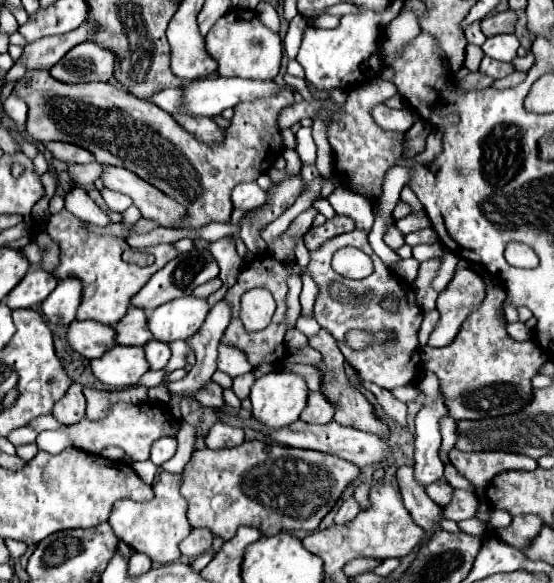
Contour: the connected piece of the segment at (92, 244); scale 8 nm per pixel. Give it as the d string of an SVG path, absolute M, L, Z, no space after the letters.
M61 210L49 218L47 232L61 246L61 264L55 270L55 274L61 280L67 276L75 276L83 284L81 304L77 308L77 320L95 320L107 326L117 324L117 320L125 316L129 308L129 300L135 296L135 292L141 290L159 268L163 268L169 260L177 256L177 250L173 248L173 244L159 244L159 246L147 248L147 252L155 256L155 262L151 266L139 268L137 264L127 264L121 260L123 240L115 236L97 236L87 232L83 228L83 222L77 220L67 210Z

